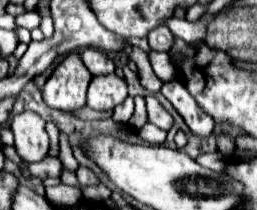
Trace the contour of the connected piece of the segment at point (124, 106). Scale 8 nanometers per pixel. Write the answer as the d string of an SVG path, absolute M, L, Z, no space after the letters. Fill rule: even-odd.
M127 96L127 98L121 102L121 106L115 106L115 110L113 110L113 120L119 122L119 124L127 124L129 118L131 118L131 114L133 114L133 98Z

